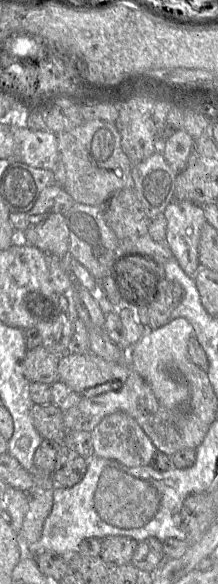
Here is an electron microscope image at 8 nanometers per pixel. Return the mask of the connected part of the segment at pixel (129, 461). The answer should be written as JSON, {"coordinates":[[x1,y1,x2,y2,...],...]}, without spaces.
{"coordinates":[[123,412,107,415,91,436,94,455,127,467,150,465,158,451,137,421]]}

